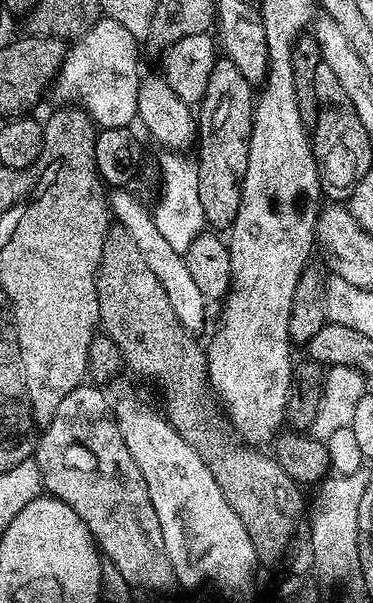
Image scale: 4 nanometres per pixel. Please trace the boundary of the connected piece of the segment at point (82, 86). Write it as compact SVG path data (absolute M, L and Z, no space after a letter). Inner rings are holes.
M115 17L99 21L67 48L64 64L50 88L60 105L75 105L92 118L97 128L128 127L137 118L136 94L142 71L136 68L138 40Z

